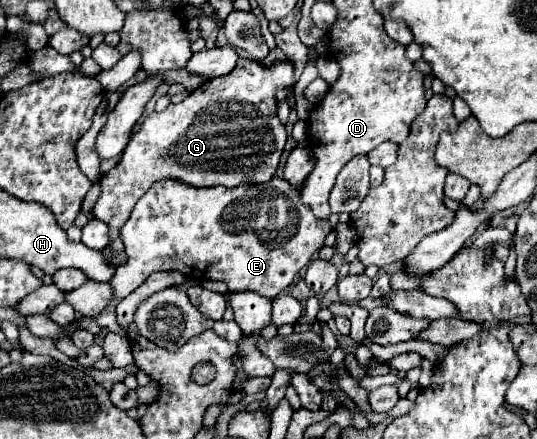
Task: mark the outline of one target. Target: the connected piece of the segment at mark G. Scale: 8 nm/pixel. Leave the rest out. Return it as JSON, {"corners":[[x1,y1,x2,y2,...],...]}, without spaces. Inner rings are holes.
{"corners":[[241,57,231,73,207,79,185,101,171,103,161,113,153,111,131,135,119,163,101,175,101,195,93,215,111,229,121,229,137,199,159,179,179,179,191,187,237,187,269,181,287,141,285,127,277,117,275,93,295,83,295,61,263,65]]}

